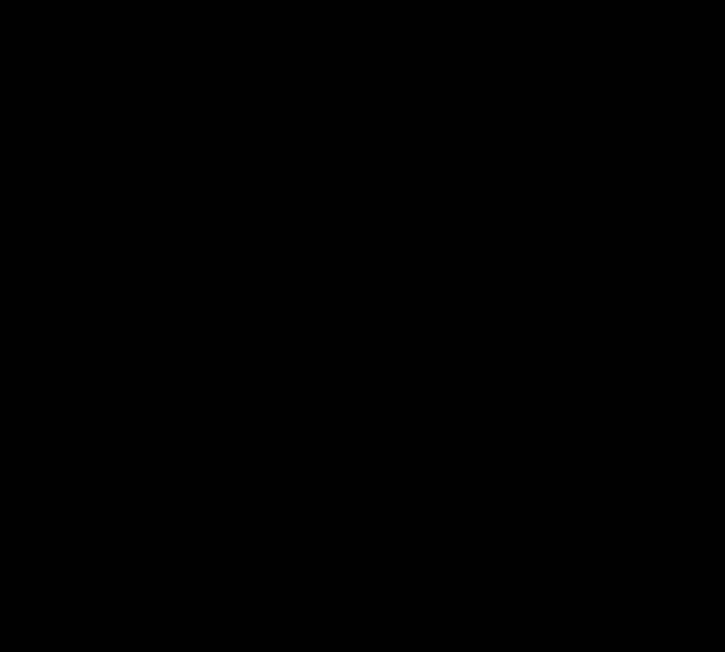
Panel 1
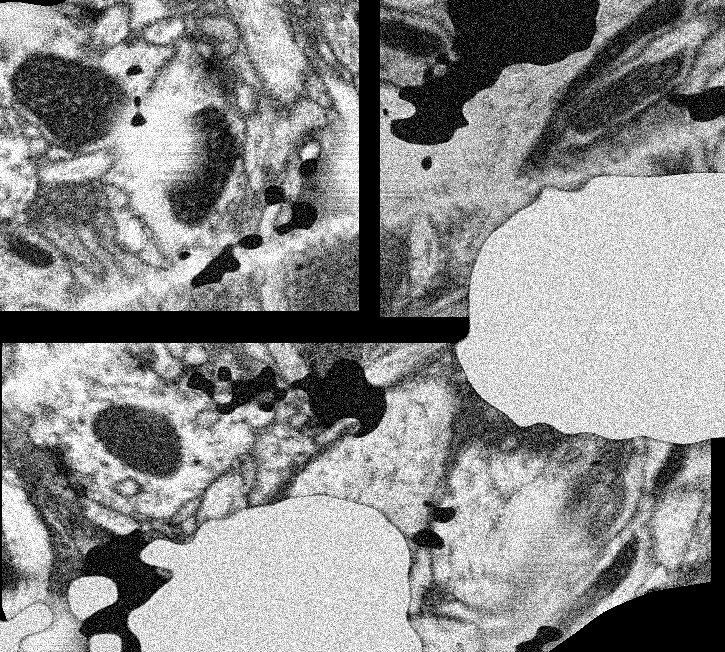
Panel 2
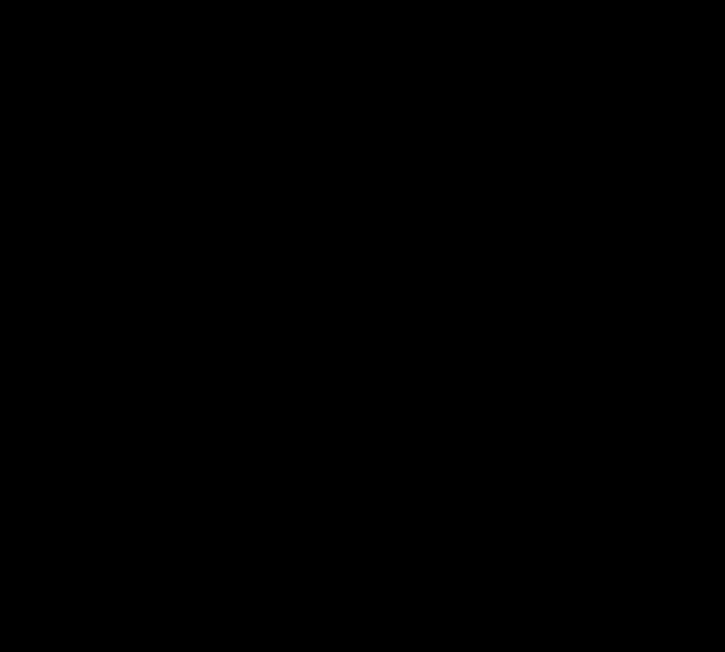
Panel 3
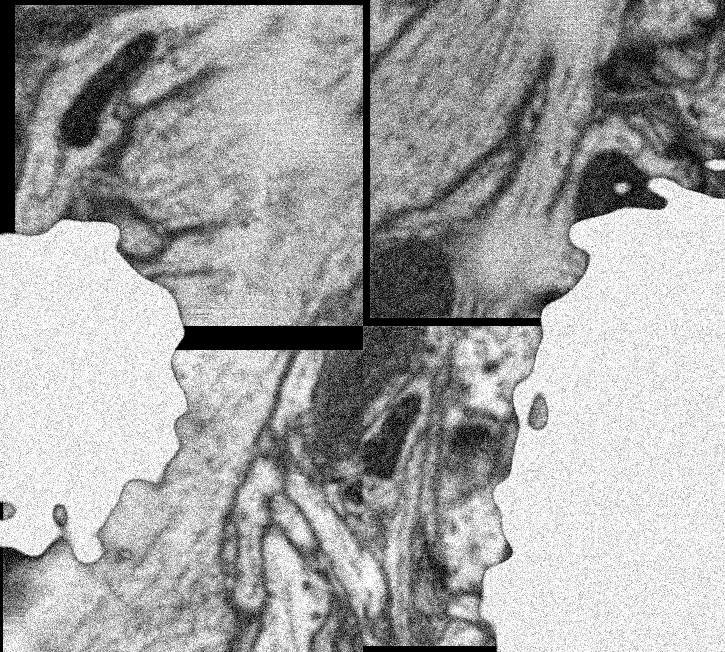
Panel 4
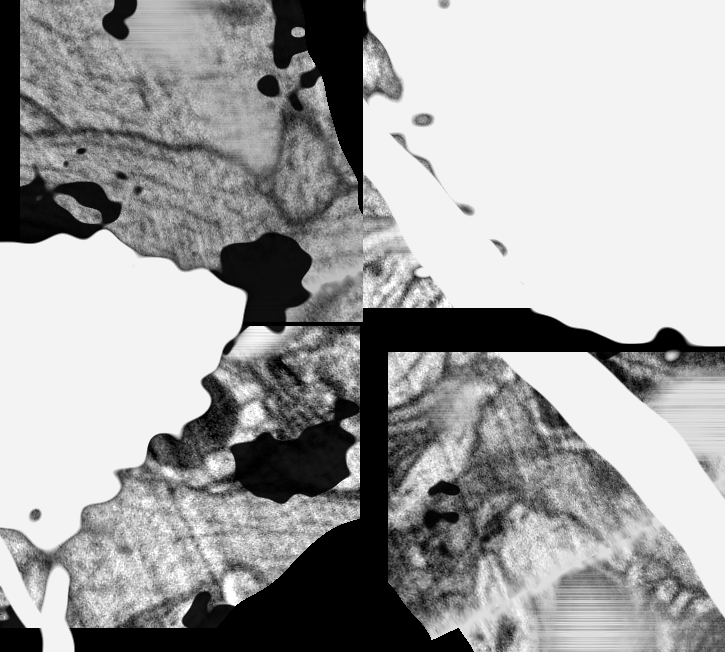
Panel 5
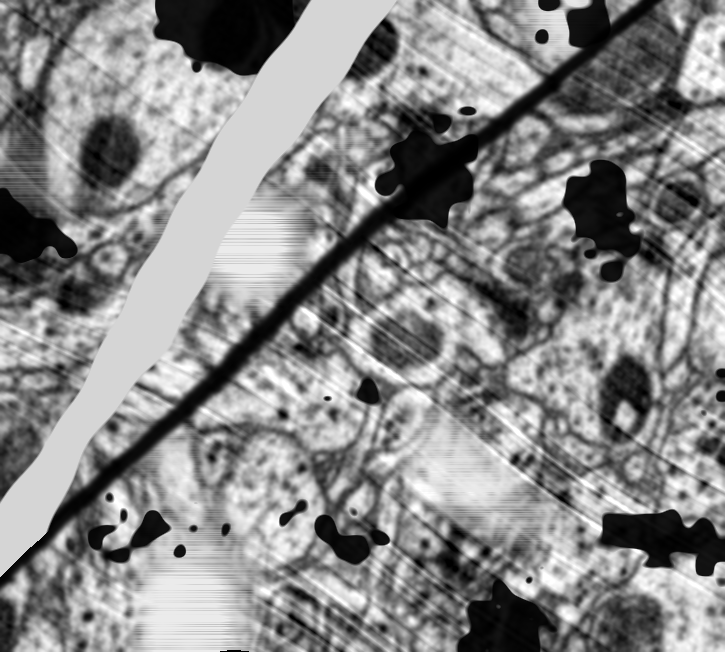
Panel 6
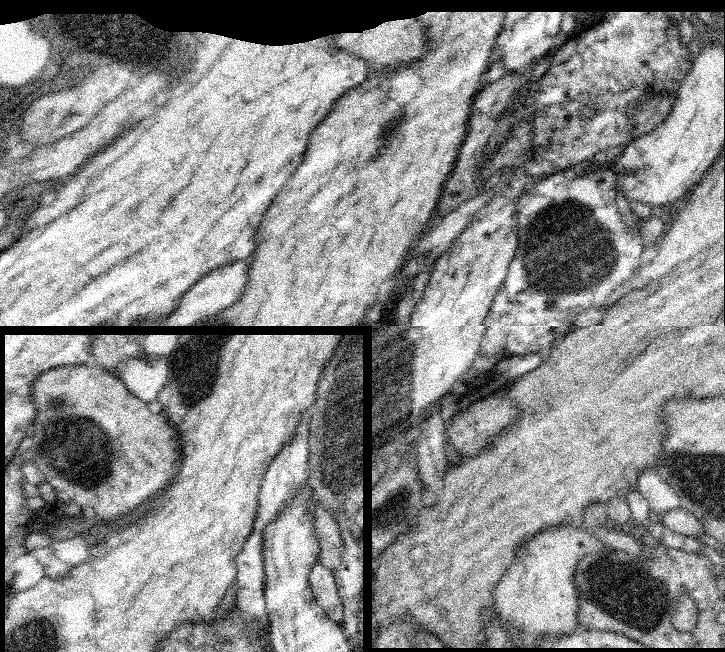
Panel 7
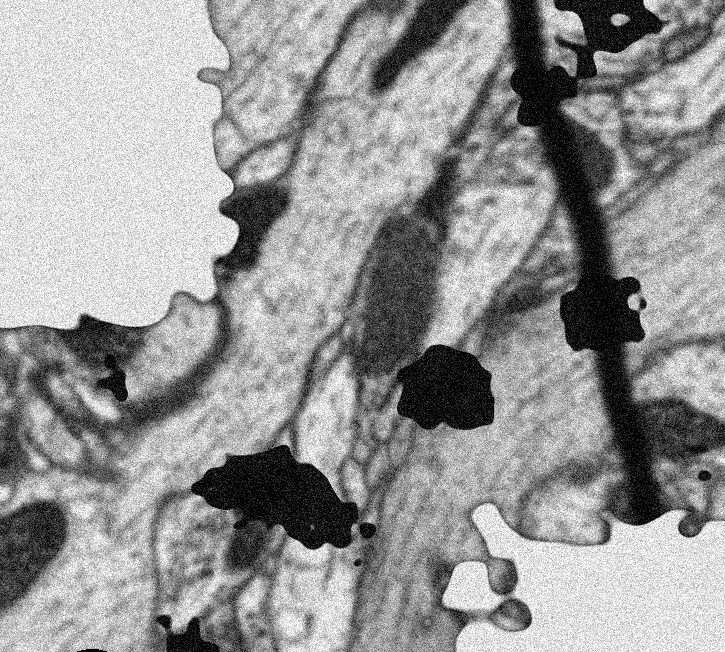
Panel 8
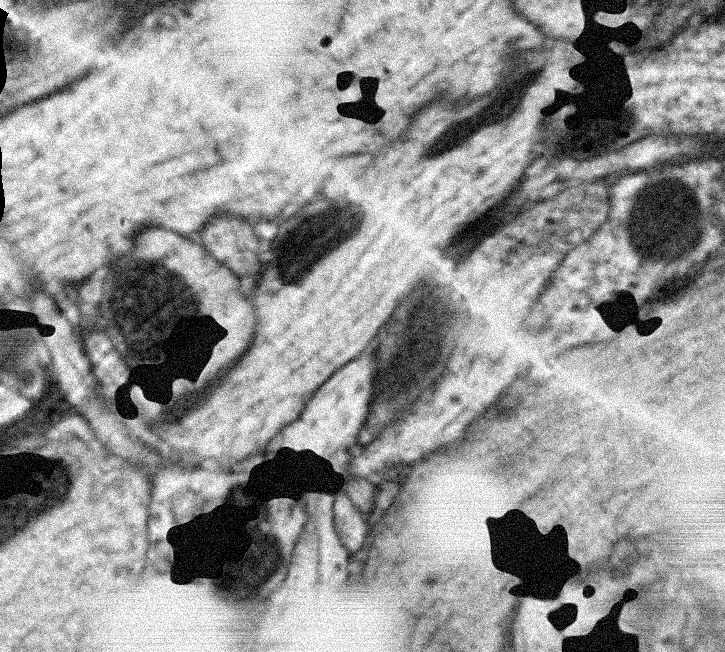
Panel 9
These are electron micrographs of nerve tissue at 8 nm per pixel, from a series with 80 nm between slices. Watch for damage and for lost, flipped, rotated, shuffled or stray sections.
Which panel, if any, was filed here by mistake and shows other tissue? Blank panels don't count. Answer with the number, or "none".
6

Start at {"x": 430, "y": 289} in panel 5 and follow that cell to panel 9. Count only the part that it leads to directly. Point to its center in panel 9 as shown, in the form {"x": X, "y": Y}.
{"x": 350, "y": 525}

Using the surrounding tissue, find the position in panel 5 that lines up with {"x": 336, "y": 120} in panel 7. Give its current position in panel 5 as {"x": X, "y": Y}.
{"x": 220, "y": 173}

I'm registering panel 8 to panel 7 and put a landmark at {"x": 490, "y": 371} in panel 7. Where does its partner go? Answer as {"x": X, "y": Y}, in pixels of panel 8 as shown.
{"x": 538, "y": 276}

